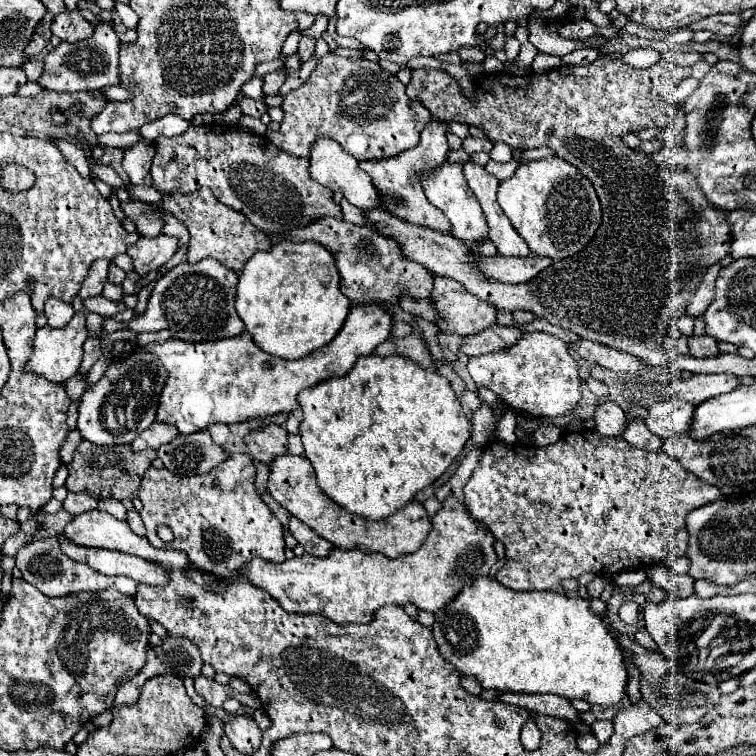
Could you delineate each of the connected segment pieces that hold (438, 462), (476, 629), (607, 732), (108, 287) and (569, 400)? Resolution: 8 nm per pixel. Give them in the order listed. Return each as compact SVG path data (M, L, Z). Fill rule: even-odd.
M360 356L346 376L318 382L298 394L304 420L300 436L304 456L312 462L318 486L344 510L368 520L394 514L418 490L440 478L470 438L470 420L450 382L434 370L424 370L402 356Z
M478 578L472 586L466 586L446 608L438 610L434 614L436 622L434 622L434 638L438 644L438 650L442 652L442 656L456 666L456 670L464 676L476 678L482 686L482 690L500 690L500 692L550 692L550 694L558 694L564 696L568 700L586 700L588 704L600 704L600 706L612 706L618 704L624 694L626 694L626 684L628 684L628 670L624 664L624 656L622 650L618 648L618 642L612 638L608 626L604 624L604 620L594 614L590 610L590 600L588 598L566 598L560 592L512 592L510 588L504 588L500 582L496 582L494 578Z
M596 720L591 725L591 731L597 738L599 744L603 745L608 742L613 733L612 722L607 720Z
M106 282L104 284L104 292L102 292L102 296L104 298L110 298L110 300L114 300L114 302L120 302L122 300L122 288L118 286L118 284L112 284L112 282Z
M544 332L524 334L514 346L488 352L484 356L472 356L468 360L468 372L476 386L492 390L508 408L518 410L530 418L564 418L582 398L578 376L578 364L568 352L568 344Z

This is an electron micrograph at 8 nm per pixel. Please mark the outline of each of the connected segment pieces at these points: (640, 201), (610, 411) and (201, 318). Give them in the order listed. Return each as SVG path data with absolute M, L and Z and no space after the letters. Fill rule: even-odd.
M604 54L588 66L560 66L542 74L494 74L482 78L476 82L476 102L470 102L462 94L458 82L444 70L420 68L412 72L412 80L406 86L408 98L424 104L438 122L462 122L468 126L478 126L492 142L500 140L510 144L512 148L528 150L548 146L560 158L572 162L594 184L602 202L602 224L596 230L592 242L580 254L554 262L532 282L514 286L484 276L478 270L480 254L476 254L474 248L468 248L464 242L452 238L450 234L428 230L424 226L414 226L384 210L370 210L368 218L380 234L396 240L404 254L408 254L408 258L422 266L428 266L428 270L438 276L456 278L480 300L508 312L528 310L538 318L546 318L554 326L572 330L580 338L632 354L648 366L662 366L668 362L668 354L662 348L662 336L666 334L668 322L678 320L686 312L686 306L692 300L698 284L702 282L702 274L706 272L706 268L720 262L728 254L728 226L724 226L724 214L728 212L716 210L706 200L704 192L686 178L686 174L658 168L646 154L634 152L624 146L620 136L632 130L670 126L680 110L680 104L672 102L672 90L684 78L688 78L690 72L690 68L670 70L666 60L638 70L624 64L620 58L616 58L616 54Z
M614 402L598 404L594 420L596 420L596 430L602 436L622 436L624 428L626 428L624 426L624 422L626 422L624 410Z
M200 260L196 264L180 262L166 276L158 280L148 300L148 308L142 316L128 322L105 317L100 339L124 328L130 328L136 334L158 332L168 328L174 338L188 340L188 342L192 340L208 342L208 340L220 340L226 336L240 336L244 332L244 322L240 322L240 316L234 310L236 282L238 282L238 276L216 260Z

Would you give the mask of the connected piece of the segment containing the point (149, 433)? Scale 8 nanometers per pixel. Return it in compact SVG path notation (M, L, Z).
M152 424L148 430L144 430L134 442L132 442L132 450L140 452L144 448L160 448L162 444L168 444L170 440L174 440L178 434L176 430L172 430L172 426L160 426L160 424Z

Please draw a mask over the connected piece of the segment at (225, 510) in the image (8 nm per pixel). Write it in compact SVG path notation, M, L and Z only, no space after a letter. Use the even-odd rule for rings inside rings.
M232 454L226 462L218 464L212 468L208 474L200 476L186 476L178 478L166 468L148 468L144 478L140 480L140 490L138 498L142 500L142 520L148 530L148 542L156 548L162 550L182 550L186 552L188 560L198 566L204 572L216 574L216 576L230 576L232 572L240 570L244 564L250 562L250 558L264 558L272 562L284 562L284 534L282 534L282 524L280 520L270 512L270 508L262 502L254 488L254 476L256 476L256 466L250 454ZM160 524L166 524L174 532L174 542L164 544L156 536L156 528Z

